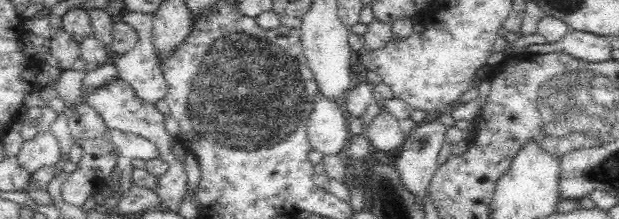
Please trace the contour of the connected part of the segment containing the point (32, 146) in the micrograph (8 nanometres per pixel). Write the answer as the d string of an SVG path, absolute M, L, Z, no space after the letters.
M45 132L25 141L17 156L21 159L21 168L33 174L41 167L56 168L61 163L61 154L57 138L51 132Z

